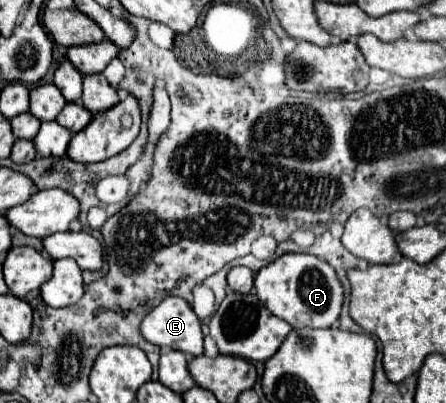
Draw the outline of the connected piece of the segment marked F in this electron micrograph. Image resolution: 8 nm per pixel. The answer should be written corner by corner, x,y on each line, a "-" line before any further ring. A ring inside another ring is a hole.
283,254
255,274
255,292
265,308
293,328
329,328
339,318
343,288
335,270
309,254

